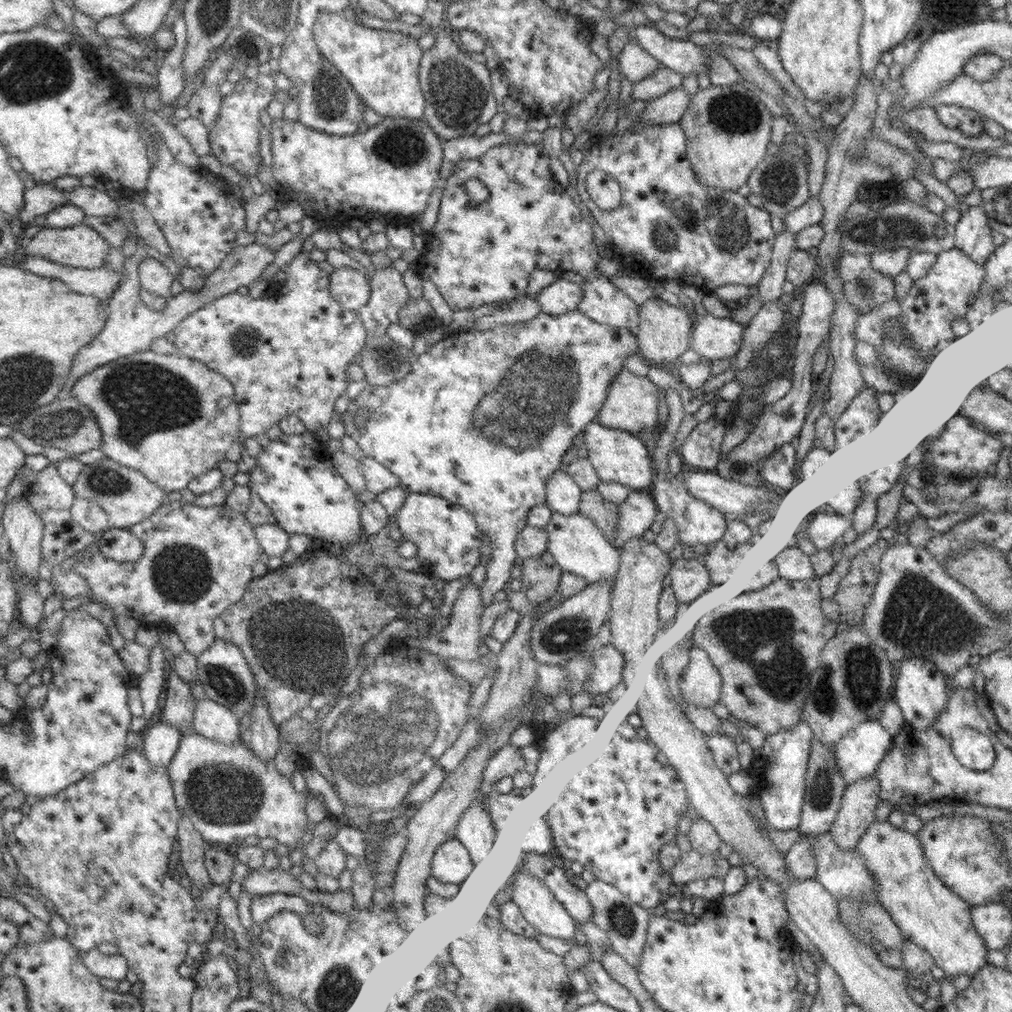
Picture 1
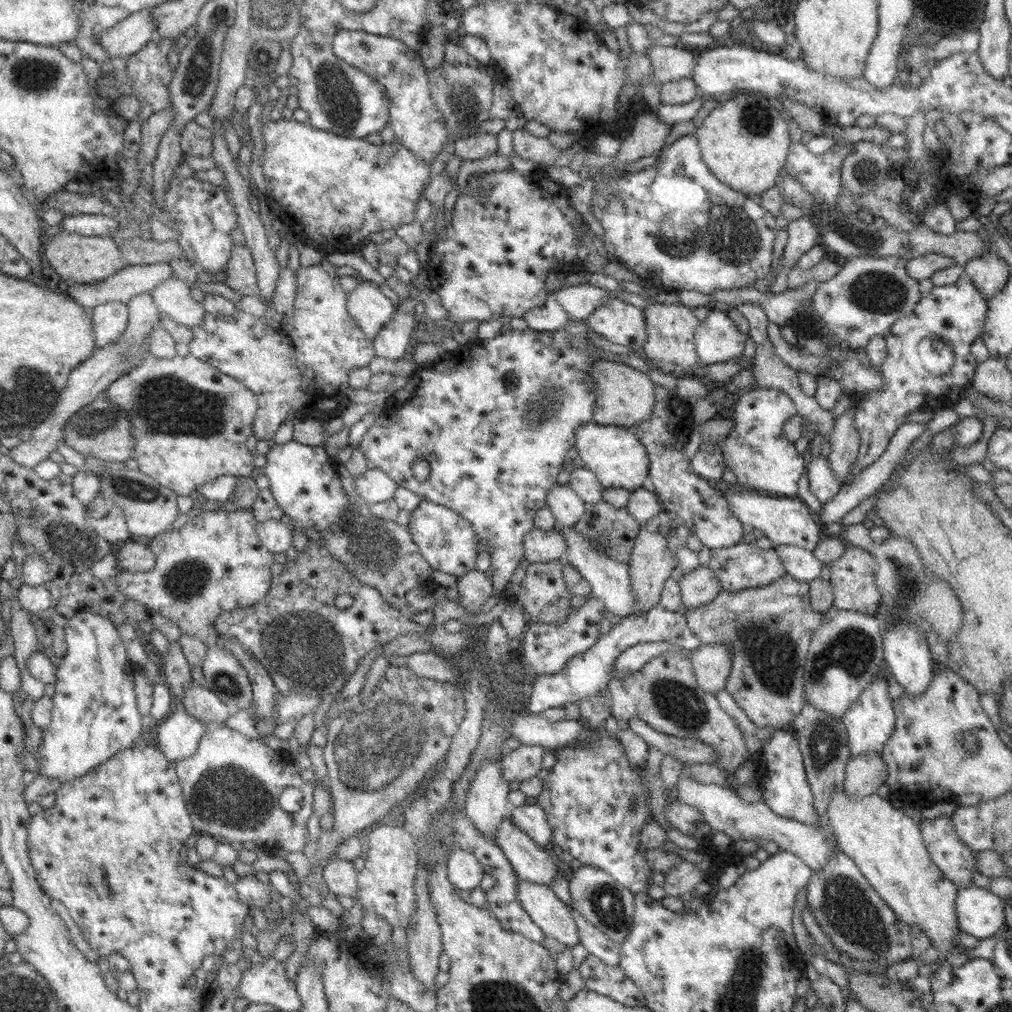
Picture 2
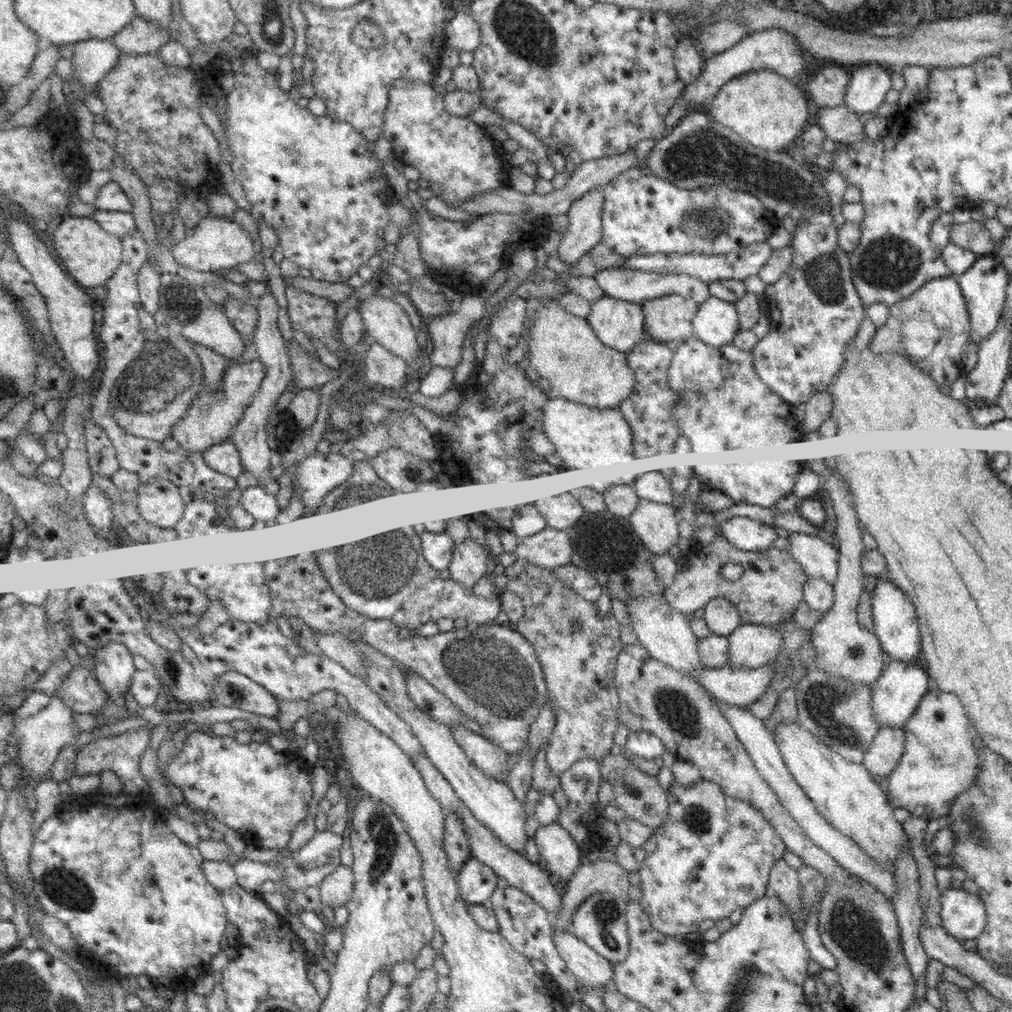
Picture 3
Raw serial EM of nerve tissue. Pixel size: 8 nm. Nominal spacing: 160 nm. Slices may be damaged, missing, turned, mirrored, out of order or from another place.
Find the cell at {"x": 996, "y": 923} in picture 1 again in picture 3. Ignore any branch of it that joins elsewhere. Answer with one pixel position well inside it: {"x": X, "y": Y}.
{"x": 963, "y": 916}

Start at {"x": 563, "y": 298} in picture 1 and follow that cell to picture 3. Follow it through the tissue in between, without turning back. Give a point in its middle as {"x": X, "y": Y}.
{"x": 634, "y": 287}

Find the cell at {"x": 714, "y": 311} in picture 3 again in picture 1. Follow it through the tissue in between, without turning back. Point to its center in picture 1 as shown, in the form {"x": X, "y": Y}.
{"x": 713, "y": 339}

